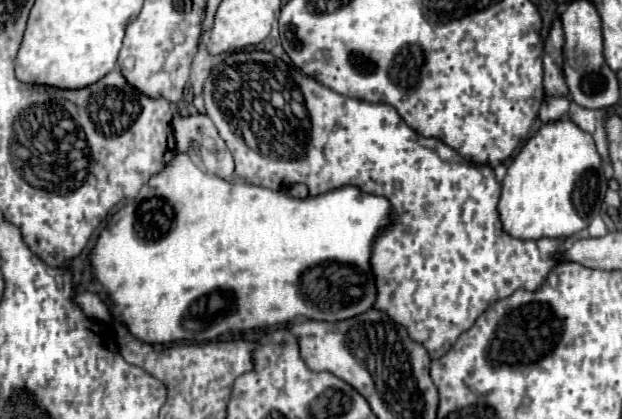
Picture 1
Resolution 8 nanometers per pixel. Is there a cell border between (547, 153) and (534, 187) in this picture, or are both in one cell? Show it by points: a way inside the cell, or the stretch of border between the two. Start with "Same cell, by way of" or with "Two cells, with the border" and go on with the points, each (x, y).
Same cell, by way of (534, 183)

